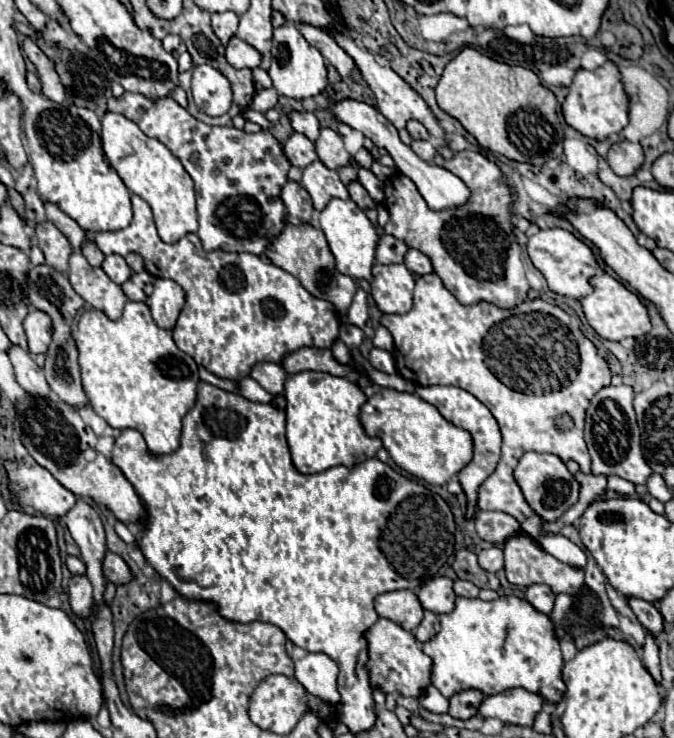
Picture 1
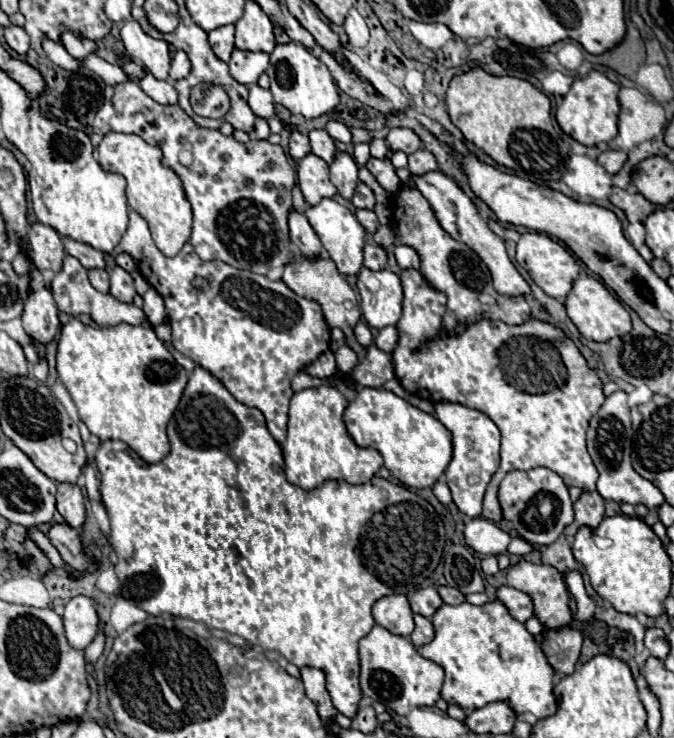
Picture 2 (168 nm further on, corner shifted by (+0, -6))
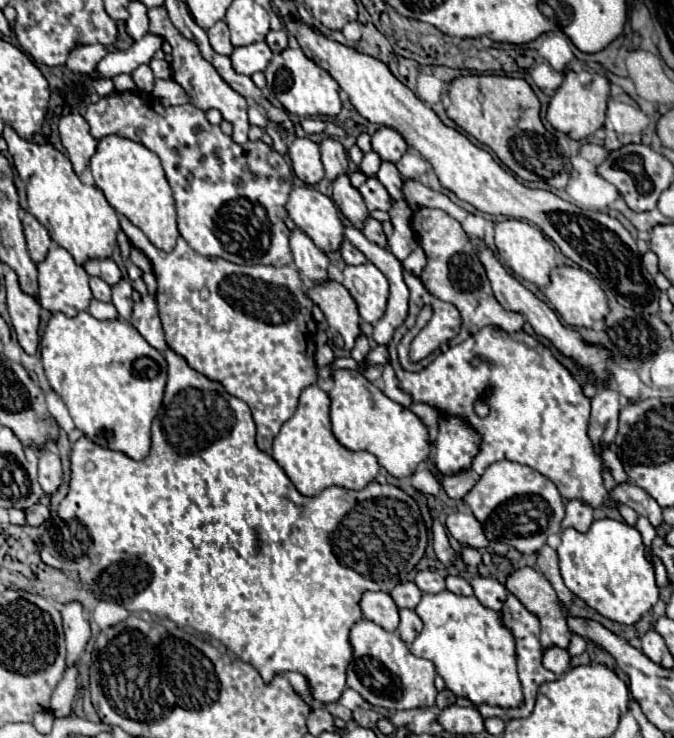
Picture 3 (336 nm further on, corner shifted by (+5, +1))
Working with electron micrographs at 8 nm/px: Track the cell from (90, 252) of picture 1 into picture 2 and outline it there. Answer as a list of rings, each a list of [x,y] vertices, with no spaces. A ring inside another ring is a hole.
[[[91,268],[89,270],[89,280],[99,292],[109,292],[109,276],[105,268]]]

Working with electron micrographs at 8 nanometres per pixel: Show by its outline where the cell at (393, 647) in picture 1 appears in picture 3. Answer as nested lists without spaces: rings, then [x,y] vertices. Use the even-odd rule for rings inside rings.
[[[368,619],[358,621],[350,629],[352,661],[346,671],[346,685],[358,691],[370,705],[384,709],[416,709],[430,707],[438,695],[434,687],[436,669],[428,659],[414,657],[398,633],[384,631]]]

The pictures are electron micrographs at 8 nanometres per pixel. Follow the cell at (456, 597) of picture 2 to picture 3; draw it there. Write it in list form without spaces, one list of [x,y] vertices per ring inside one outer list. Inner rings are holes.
[[[418,571],[414,577],[414,583],[424,593],[440,593],[444,591],[444,577],[440,577],[436,571]]]

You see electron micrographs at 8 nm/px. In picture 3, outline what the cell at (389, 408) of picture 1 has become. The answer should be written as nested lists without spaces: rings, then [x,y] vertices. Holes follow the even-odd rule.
[[[338,369],[330,373],[334,387],[328,391],[330,397],[330,419],[332,433],[340,445],[350,451],[368,451],[378,463],[394,477],[410,477],[416,465],[430,455],[428,429],[426,425],[402,405],[388,399],[376,385],[364,375],[352,369]]]

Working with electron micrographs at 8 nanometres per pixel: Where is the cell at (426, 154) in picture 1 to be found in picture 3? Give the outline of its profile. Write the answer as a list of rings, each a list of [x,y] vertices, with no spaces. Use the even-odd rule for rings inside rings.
[[[408,151],[396,163],[396,169],[404,179],[420,179],[428,171],[428,161],[424,157],[418,157],[418,153]]]

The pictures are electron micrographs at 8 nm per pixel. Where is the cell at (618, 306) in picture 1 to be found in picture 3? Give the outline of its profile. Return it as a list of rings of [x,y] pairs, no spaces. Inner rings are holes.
[[[554,267],[550,271],[550,285],[542,293],[570,327],[592,327],[594,321],[600,321],[608,313],[608,299],[598,279],[580,267]]]

